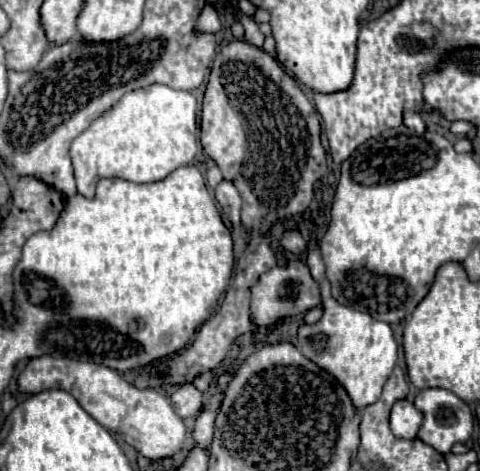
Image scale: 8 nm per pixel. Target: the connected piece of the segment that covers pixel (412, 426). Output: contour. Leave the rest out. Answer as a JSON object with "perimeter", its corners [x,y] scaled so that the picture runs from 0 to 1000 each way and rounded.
{"perimeter":[[[848,847],[827,851],[815,868],[815,915],[831,932],[865,932],[873,902],[877,902],[877,877],[852,856]]]}

